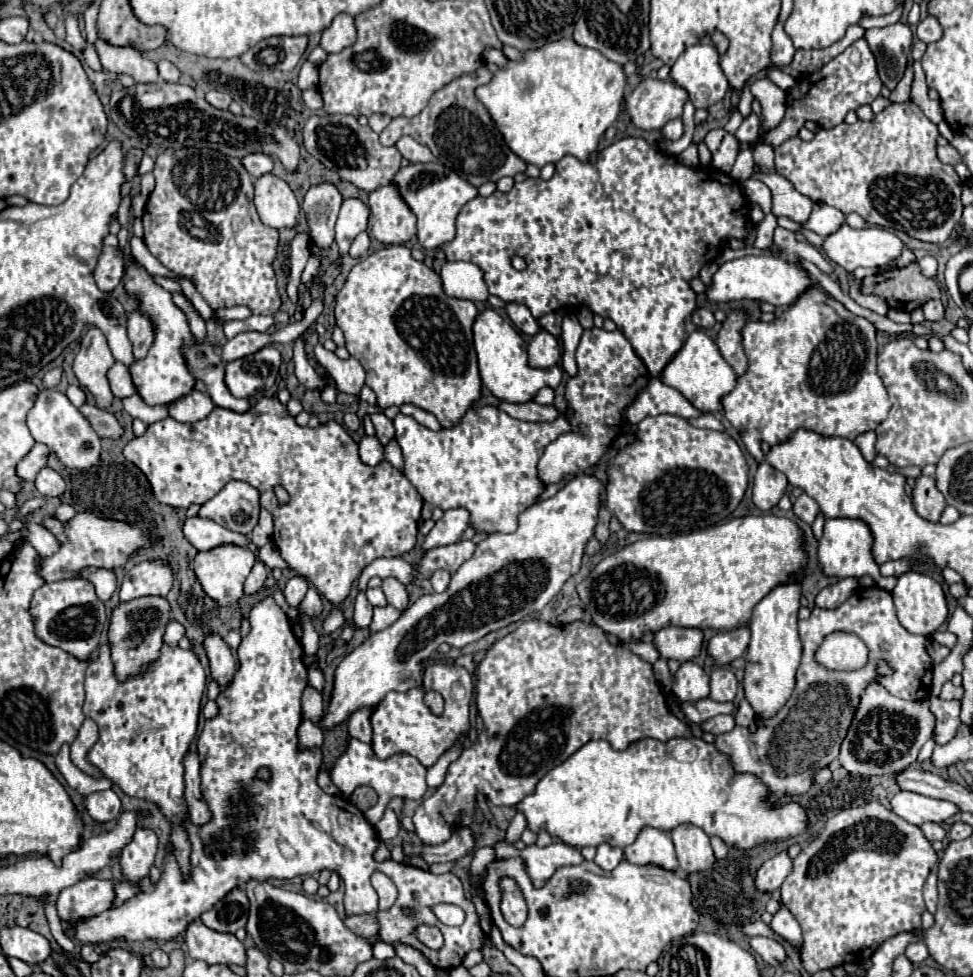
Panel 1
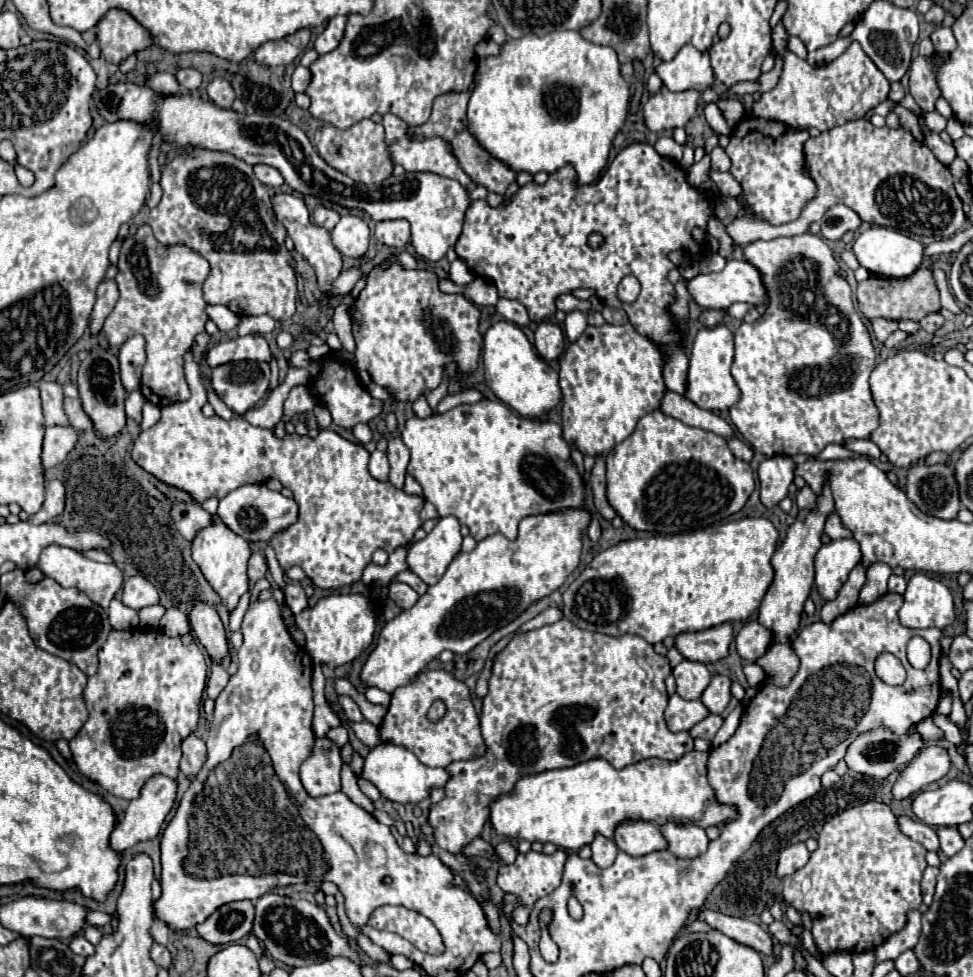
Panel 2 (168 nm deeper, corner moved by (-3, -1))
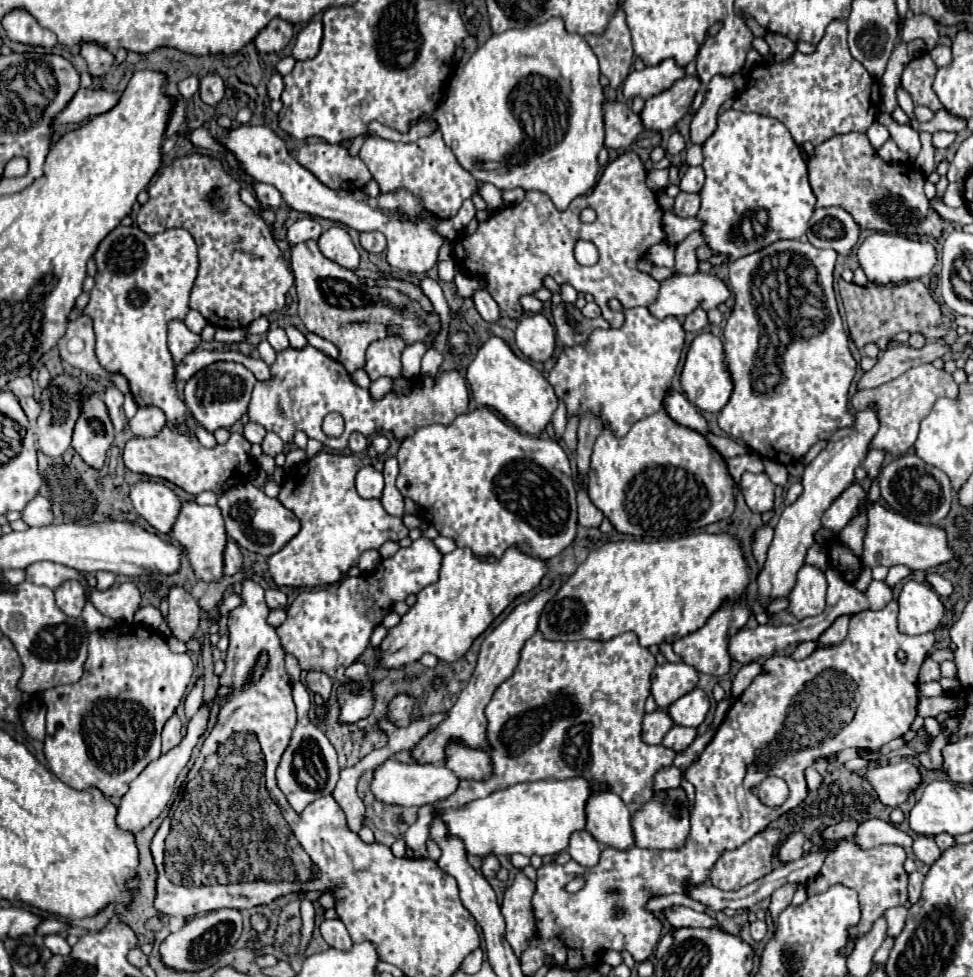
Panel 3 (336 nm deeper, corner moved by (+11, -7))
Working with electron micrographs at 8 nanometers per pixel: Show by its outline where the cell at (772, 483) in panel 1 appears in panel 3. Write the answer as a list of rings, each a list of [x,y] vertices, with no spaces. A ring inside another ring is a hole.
[[[744,472],[740,480],[740,488],[744,494],[744,500],[752,512],[768,512],[774,506],[774,484],[768,478],[766,472],[752,474]]]

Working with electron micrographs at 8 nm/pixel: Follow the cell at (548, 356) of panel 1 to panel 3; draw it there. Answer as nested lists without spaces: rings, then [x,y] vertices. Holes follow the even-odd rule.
[[[544,314],[522,316],[516,328],[516,346],[532,362],[546,362],[556,346],[554,328]]]

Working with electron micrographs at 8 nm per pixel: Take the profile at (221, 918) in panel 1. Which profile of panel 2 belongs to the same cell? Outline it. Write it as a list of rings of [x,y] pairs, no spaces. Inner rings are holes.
[[[240,900],[220,906],[214,914],[196,926],[196,932],[210,944],[236,944],[250,934],[252,922],[254,904],[250,900]]]

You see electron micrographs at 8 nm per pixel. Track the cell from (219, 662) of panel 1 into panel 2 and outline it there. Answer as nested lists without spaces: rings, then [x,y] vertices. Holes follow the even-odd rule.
[[[198,600],[194,602],[188,614],[188,620],[190,620],[192,632],[196,634],[200,644],[208,650],[208,654],[216,660],[224,660],[228,656],[228,642],[216,608]]]

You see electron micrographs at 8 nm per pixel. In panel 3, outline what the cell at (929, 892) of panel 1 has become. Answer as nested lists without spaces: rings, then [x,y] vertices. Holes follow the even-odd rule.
[[[912,872],[912,874],[910,874],[910,880],[908,880],[908,894],[910,894],[910,902],[912,902],[912,904],[916,904],[916,900],[920,900],[922,882],[924,882],[924,874],[920,874],[920,872]]]

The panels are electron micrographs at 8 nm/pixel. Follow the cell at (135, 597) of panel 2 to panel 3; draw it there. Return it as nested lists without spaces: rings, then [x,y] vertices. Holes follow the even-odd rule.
[[[122,582],[104,592],[92,590],[90,600],[98,612],[120,624],[130,624],[140,608],[140,592],[134,582]]]

